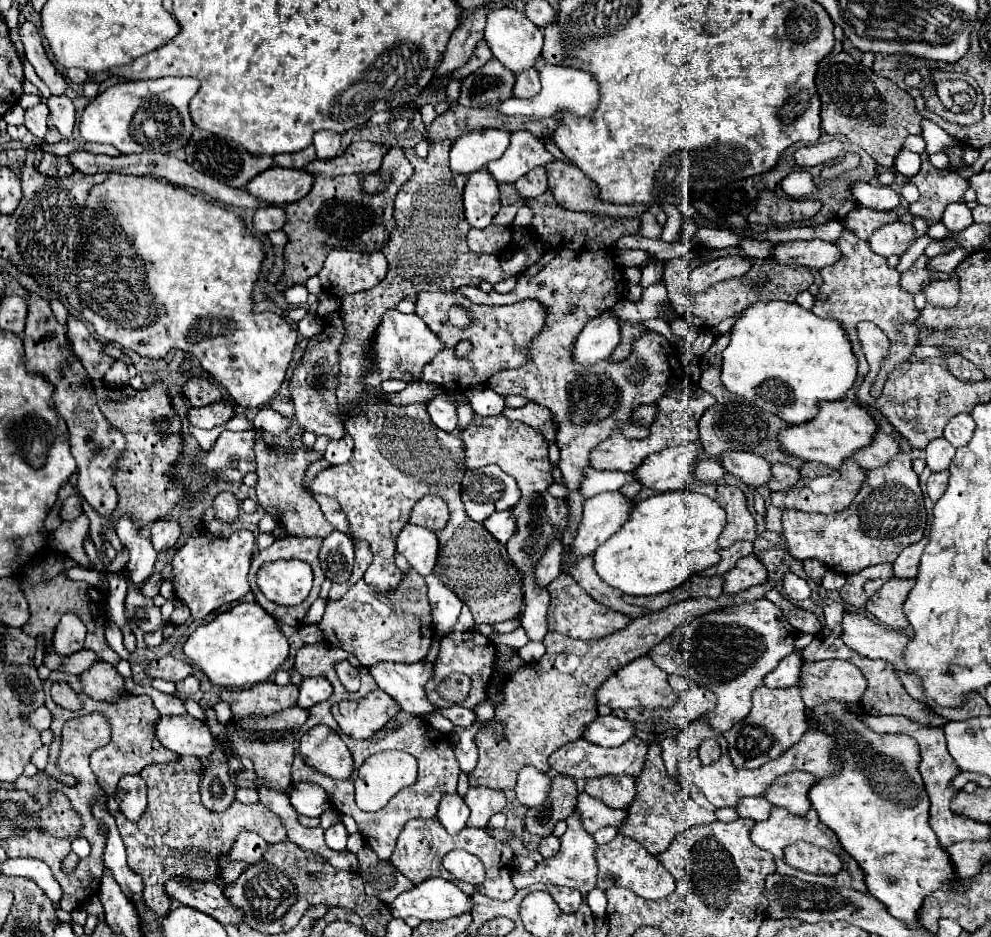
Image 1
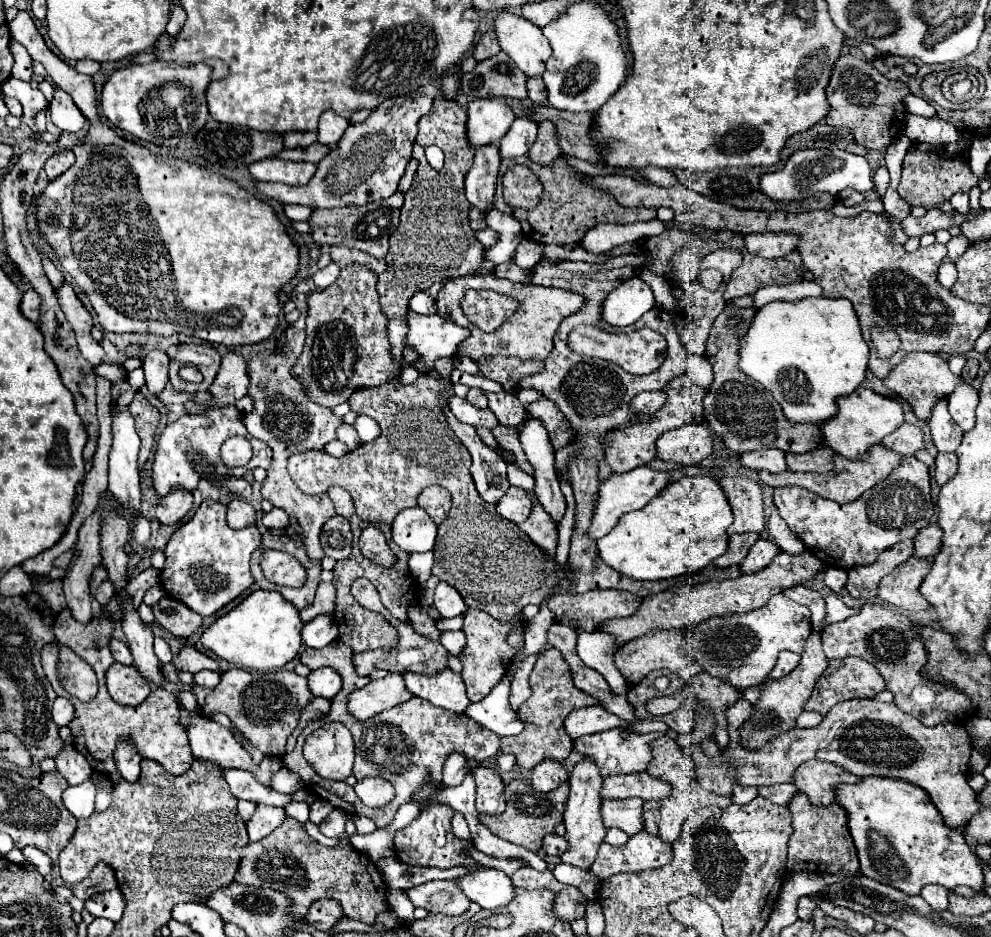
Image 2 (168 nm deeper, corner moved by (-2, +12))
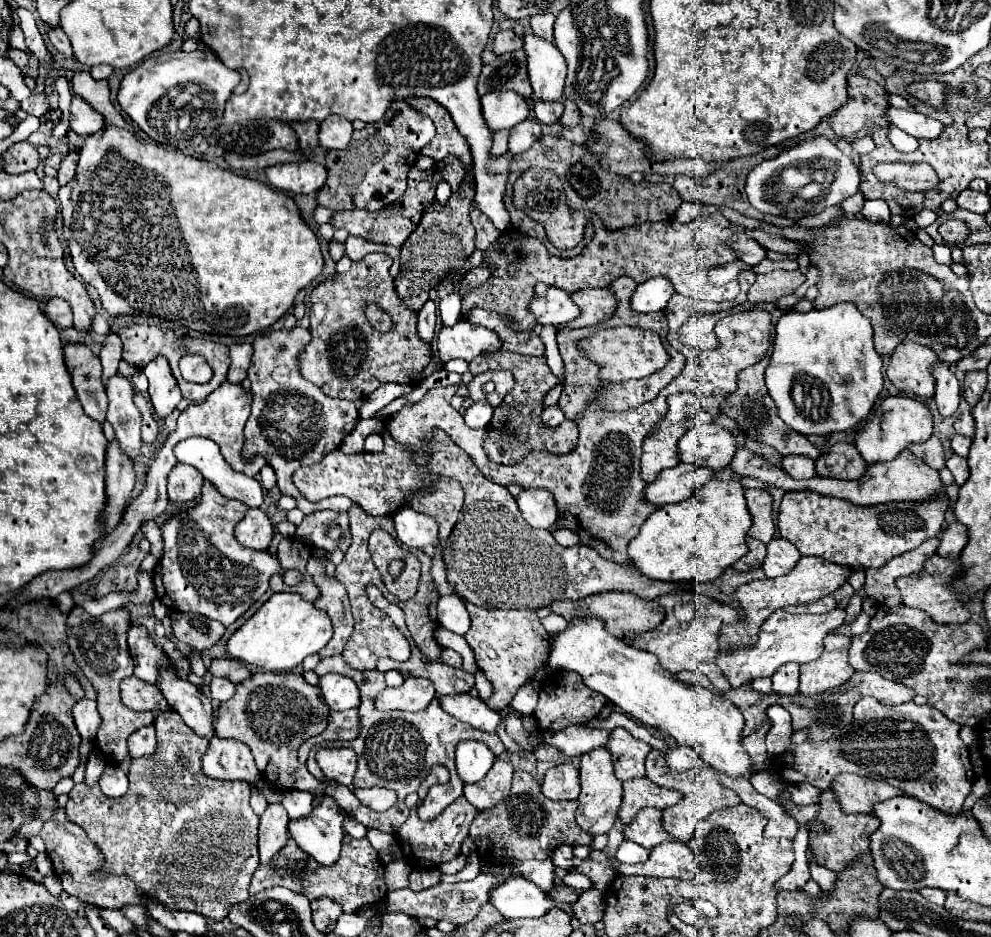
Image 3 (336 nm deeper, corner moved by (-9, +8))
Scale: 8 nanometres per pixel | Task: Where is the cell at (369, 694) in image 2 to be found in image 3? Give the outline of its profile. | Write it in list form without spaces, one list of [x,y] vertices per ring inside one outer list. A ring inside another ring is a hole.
[[[407,678],[399,688],[385,688],[375,706],[379,710],[409,710],[419,712],[431,704],[435,698],[435,686],[427,678]]]

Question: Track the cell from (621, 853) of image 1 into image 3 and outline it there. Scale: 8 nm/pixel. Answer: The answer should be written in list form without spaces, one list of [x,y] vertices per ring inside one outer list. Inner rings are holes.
[[[667,842],[651,850],[647,864],[619,864],[619,874],[691,880],[699,874],[699,862],[687,844]]]

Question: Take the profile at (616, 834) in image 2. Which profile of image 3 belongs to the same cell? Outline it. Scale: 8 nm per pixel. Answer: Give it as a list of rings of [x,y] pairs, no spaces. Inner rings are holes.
[[[625,840],[625,842],[617,848],[615,858],[617,858],[619,862],[623,862],[623,864],[637,864],[637,862],[647,862],[649,852],[647,852],[643,846],[639,846],[639,844],[631,842],[631,840]]]

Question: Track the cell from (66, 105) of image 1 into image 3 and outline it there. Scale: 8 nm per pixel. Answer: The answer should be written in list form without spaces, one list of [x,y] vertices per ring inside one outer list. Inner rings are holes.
[[[79,96],[73,98],[71,116],[69,116],[71,130],[75,130],[81,136],[89,136],[89,134],[95,134],[95,132],[103,130],[103,124],[105,124],[105,118],[101,116],[101,112],[97,112],[83,98],[79,98]]]

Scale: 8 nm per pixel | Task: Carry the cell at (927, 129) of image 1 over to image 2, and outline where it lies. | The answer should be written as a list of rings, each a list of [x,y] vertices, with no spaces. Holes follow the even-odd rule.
[[[908,94],[906,108],[908,108],[910,114],[916,114],[916,116],[928,116],[928,118],[936,116],[936,110],[932,108],[932,104],[922,100],[922,98],[918,98],[918,96],[914,96],[914,94]]]

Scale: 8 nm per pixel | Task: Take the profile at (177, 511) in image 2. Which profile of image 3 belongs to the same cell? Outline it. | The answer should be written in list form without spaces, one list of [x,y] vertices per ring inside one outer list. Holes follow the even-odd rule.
[[[175,464],[175,468],[169,472],[169,500],[177,504],[189,504],[193,502],[203,486],[203,476],[199,470],[187,464]]]

